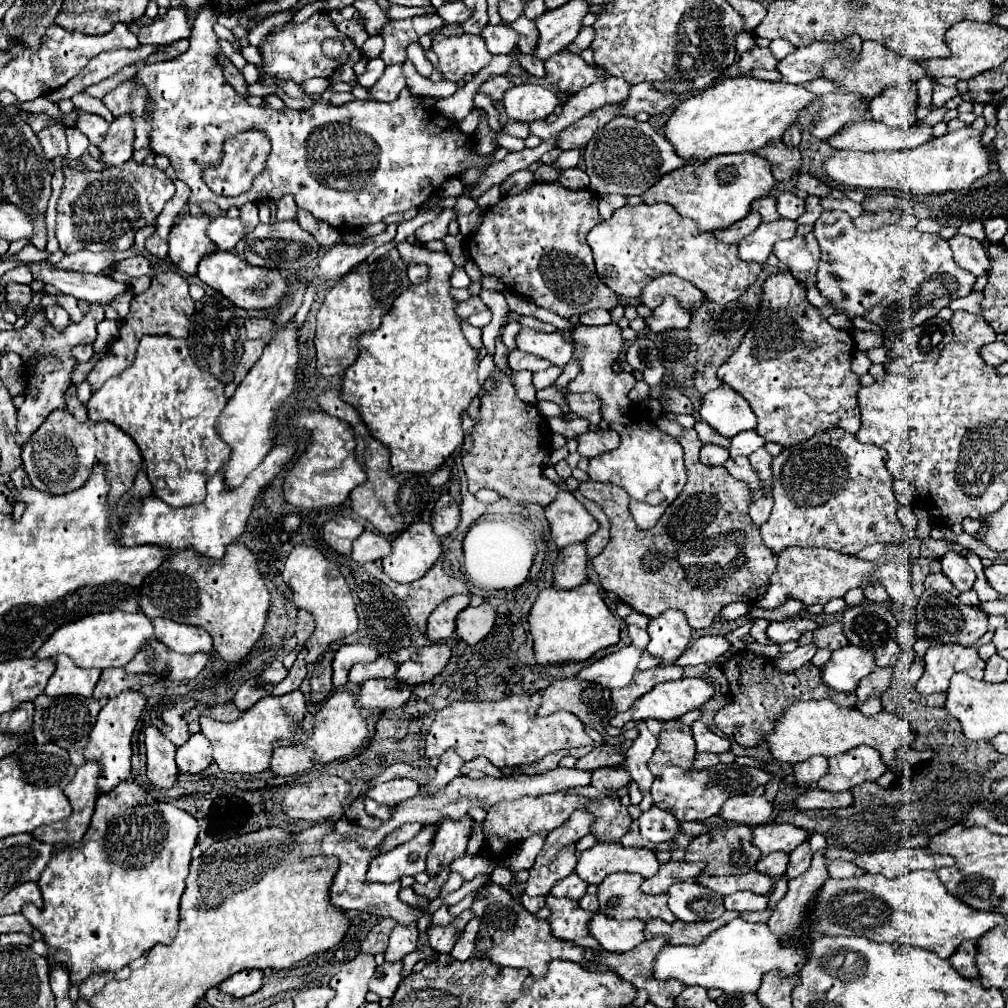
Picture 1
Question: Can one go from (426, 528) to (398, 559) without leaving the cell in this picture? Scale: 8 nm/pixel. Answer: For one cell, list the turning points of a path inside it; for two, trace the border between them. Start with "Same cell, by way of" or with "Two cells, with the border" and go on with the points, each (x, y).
Same cell, by way of (428, 534)

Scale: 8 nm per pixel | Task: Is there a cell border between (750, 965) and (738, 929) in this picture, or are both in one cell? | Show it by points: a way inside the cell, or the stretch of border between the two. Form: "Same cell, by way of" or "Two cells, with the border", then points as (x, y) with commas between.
Same cell, by way of (739, 957)

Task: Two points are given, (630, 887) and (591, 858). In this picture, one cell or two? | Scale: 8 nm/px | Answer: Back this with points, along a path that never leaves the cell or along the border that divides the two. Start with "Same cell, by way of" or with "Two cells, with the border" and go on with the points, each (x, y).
Two cells, with the border (598, 886), (608, 875), (611, 875), (612, 873), (637, 873), (645, 878)

